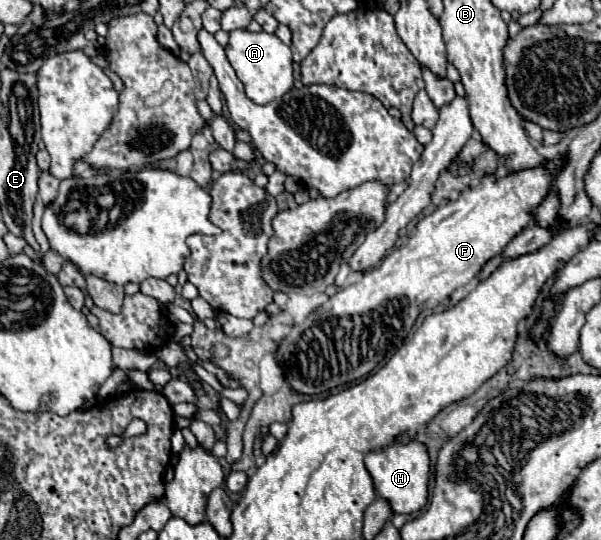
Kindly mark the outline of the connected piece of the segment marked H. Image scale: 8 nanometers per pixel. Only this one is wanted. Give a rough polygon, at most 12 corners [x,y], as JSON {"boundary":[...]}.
{"boundary":[[396,439],[364,463],[394,513],[426,505],[430,455]]}

